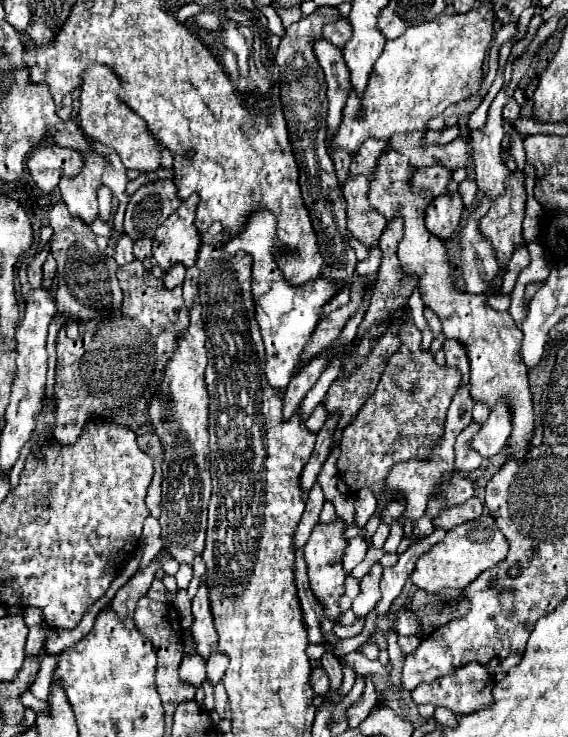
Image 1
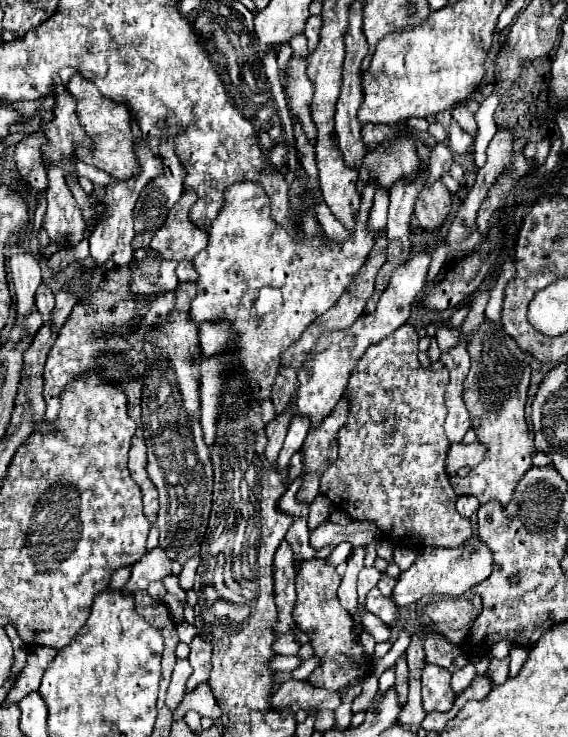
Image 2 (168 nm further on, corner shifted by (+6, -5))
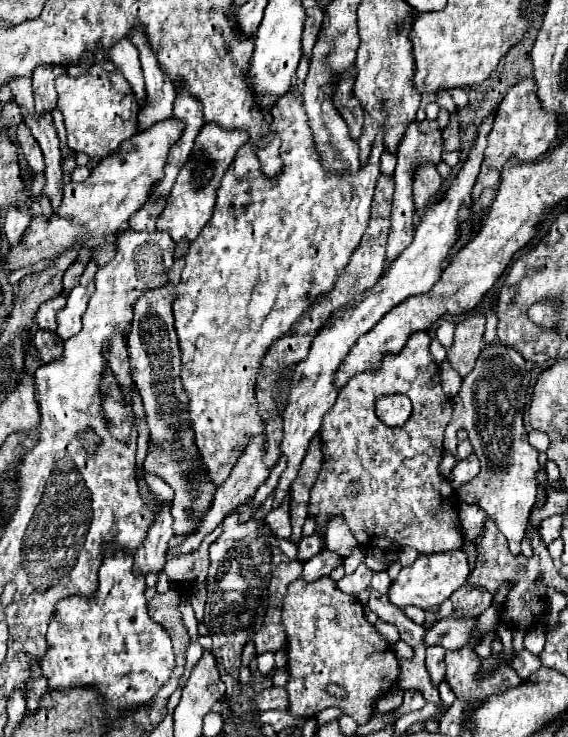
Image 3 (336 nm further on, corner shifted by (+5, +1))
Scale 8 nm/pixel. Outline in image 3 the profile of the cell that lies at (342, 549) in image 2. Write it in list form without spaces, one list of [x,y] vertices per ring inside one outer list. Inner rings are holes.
[[[321,551],[317,553],[315,557],[311,557],[305,565],[303,565],[303,577],[309,577],[309,579],[319,579],[319,577],[325,577],[329,575],[337,565],[343,563],[343,557],[337,555],[335,551]]]

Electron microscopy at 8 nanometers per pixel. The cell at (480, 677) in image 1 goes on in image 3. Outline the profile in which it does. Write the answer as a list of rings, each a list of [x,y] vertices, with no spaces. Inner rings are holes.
[[[431,645],[431,647],[427,647],[427,659],[425,659],[425,665],[427,665],[427,671],[429,671],[431,683],[433,683],[435,687],[439,687],[439,683],[445,679],[443,653],[445,653],[445,649],[443,649],[441,645]]]

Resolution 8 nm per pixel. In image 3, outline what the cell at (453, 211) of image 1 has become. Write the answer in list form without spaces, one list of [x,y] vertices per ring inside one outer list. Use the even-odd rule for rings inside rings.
[[[421,165],[419,171],[415,173],[415,181],[413,181],[415,207],[417,209],[429,207],[439,197],[441,183],[443,183],[443,179],[437,173],[435,165]]]

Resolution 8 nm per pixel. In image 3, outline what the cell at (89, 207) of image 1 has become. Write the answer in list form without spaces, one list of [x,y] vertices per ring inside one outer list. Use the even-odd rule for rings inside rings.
[[[39,65],[33,73],[33,93],[37,113],[51,113],[57,109],[57,91],[55,79],[65,73],[63,65]]]

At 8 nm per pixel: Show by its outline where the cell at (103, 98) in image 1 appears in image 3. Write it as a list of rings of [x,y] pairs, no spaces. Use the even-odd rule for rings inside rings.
[[[91,65],[87,73],[79,77],[61,75],[55,85],[59,93],[57,105],[65,117],[69,147],[75,153],[87,153],[91,161],[99,163],[137,133],[139,105],[127,79],[115,65]]]

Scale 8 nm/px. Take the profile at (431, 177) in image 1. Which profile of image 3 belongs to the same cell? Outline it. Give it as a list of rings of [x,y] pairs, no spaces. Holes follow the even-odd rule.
[[[457,115],[451,117],[449,125],[443,129],[443,151],[457,151],[459,149],[459,121]]]

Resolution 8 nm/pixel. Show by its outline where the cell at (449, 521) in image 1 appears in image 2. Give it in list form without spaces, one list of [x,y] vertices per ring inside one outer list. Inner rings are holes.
[[[404,323],[402,327],[398,327],[398,331],[394,331],[394,335],[390,335],[382,343],[376,343],[370,349],[366,349],[362,359],[356,363],[354,371],[350,373],[350,381],[346,385],[346,397],[350,399],[350,405],[356,405],[356,411],[348,415],[344,427],[338,431],[338,459],[334,461],[332,467],[328,467],[322,473],[320,493],[326,495],[338,509],[348,513],[350,519],[372,521],[378,527],[378,531],[382,533],[382,537],[388,539],[388,541],[408,543],[408,545],[414,545],[414,547],[422,547],[422,545],[424,547],[460,547],[462,543],[466,543],[470,539],[472,525],[470,525],[470,519],[460,517],[456,507],[454,507],[458,495],[454,493],[454,489],[450,485],[446,465],[444,465],[444,459],[446,459],[446,453],[448,453],[448,447],[450,447],[450,441],[444,433],[444,419],[446,419],[446,413],[448,413],[446,405],[444,405],[444,389],[448,385],[448,371],[446,369],[432,371],[432,369],[424,369],[420,365],[420,361],[418,361],[418,339],[420,337],[418,337],[416,329],[408,323]]]

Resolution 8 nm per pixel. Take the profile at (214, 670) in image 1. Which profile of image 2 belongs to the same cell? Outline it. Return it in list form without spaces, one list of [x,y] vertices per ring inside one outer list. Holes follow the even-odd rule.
[[[202,683],[198,687],[198,691],[186,693],[186,697],[182,699],[182,703],[174,709],[174,721],[184,719],[186,711],[190,711],[190,709],[200,711],[202,717],[210,717],[210,719],[218,719],[222,715],[222,711],[220,711],[220,707],[218,707],[218,703],[216,703],[216,699],[214,699],[208,683]]]

